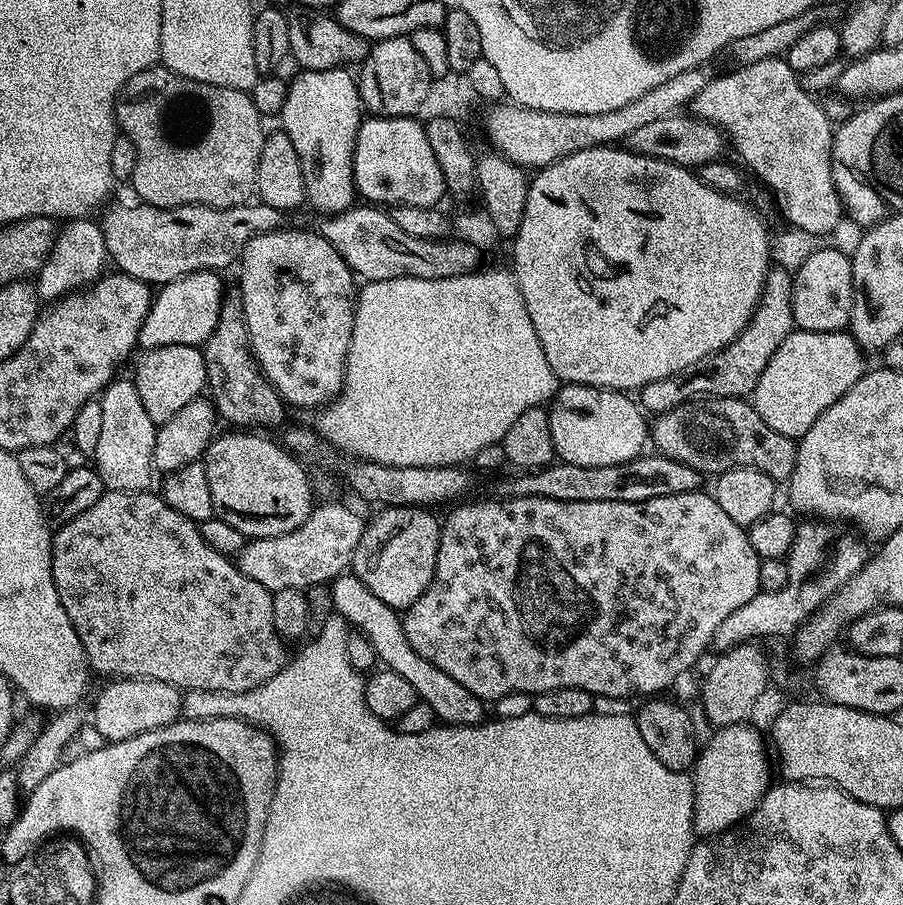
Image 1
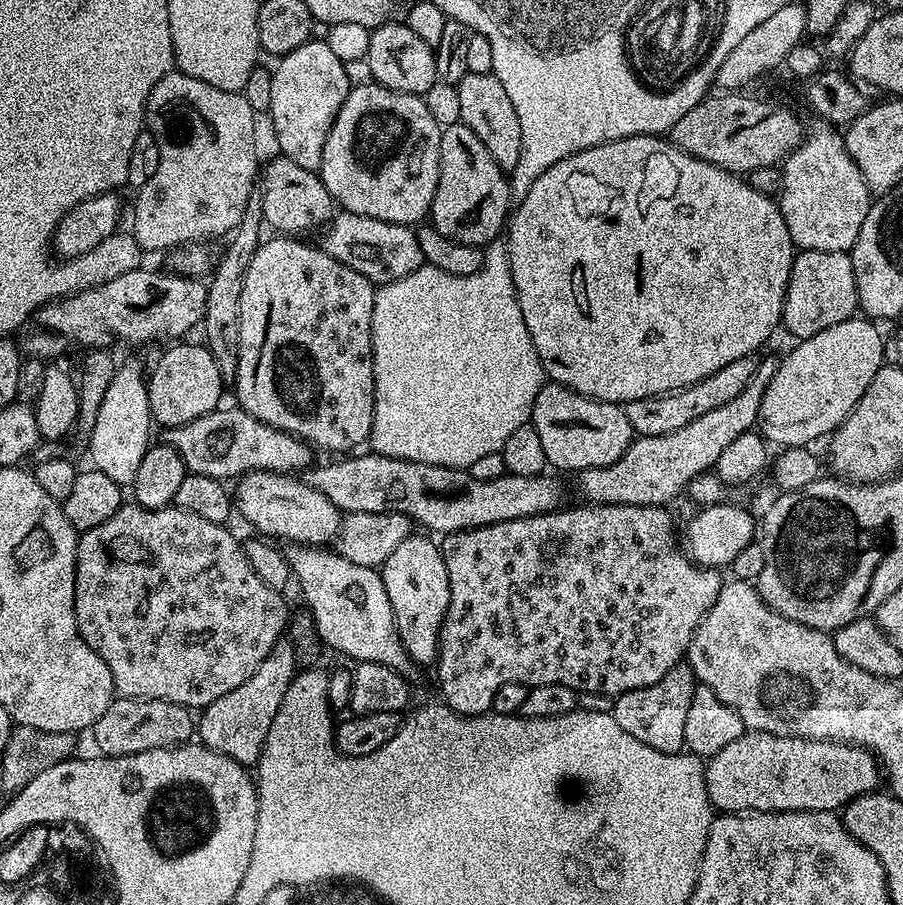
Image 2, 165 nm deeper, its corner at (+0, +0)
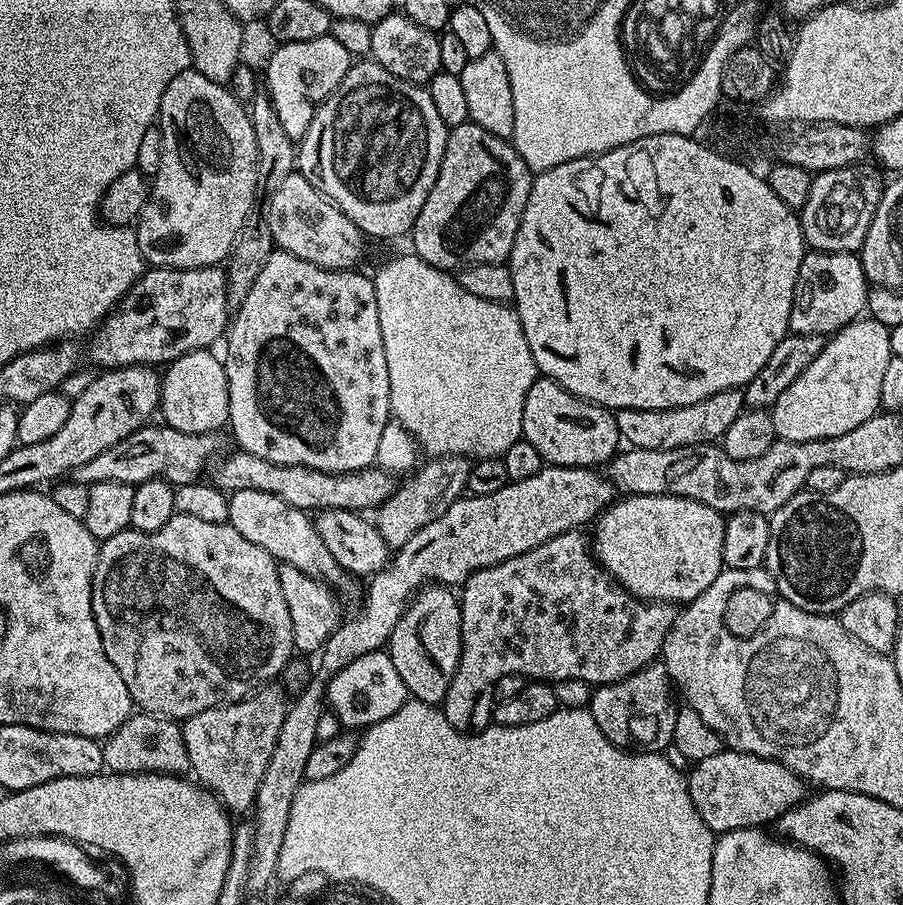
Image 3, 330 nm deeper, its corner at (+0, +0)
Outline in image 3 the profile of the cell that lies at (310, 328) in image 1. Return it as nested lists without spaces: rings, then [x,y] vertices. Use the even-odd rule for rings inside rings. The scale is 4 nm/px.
[[[275,250],[270,253],[265,265],[258,271],[250,292],[246,294],[246,300],[231,317],[230,327],[226,332],[227,340],[228,353],[223,353],[222,359],[230,394],[228,424],[230,429],[232,428],[233,436],[240,443],[237,444],[239,451],[258,454],[258,458],[266,458],[266,462],[286,466],[306,466],[323,472],[357,472],[376,464],[378,441],[382,438],[382,430],[386,430],[386,426],[390,423],[392,403],[390,402],[390,370],[386,366],[382,326],[378,322],[376,285],[371,275],[363,276],[360,270],[314,266],[302,258],[294,258],[294,254]]]

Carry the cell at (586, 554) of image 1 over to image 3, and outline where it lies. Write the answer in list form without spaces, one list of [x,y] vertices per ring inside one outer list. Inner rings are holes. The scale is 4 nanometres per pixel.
[[[580,530],[563,532],[546,542],[542,546],[534,546],[526,550],[526,554],[518,554],[506,562],[498,562],[489,568],[483,568],[473,572],[467,580],[464,581],[458,592],[460,601],[460,621],[462,622],[462,634],[460,635],[460,657],[454,678],[450,682],[450,690],[446,690],[446,698],[442,705],[442,711],[446,722],[454,726],[454,730],[459,732],[480,732],[483,728],[489,727],[493,723],[492,709],[494,701],[492,699],[492,687],[498,682],[498,678],[506,678],[506,674],[518,674],[532,682],[557,682],[556,680],[581,680],[584,684],[599,686],[601,684],[613,684],[622,682],[630,678],[638,670],[642,670],[648,664],[653,663],[664,651],[664,639],[668,636],[678,615],[677,609],[668,602],[649,602],[633,596],[627,592],[624,585],[619,584],[617,580],[598,563],[593,545],[584,537],[585,533]]]

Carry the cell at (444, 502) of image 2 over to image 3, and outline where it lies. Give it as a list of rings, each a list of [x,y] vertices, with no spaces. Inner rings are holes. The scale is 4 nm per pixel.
[[[239,450],[233,452],[233,456],[225,455],[211,469],[211,472],[213,471],[212,476],[210,472],[211,483],[229,494],[237,490],[262,490],[266,494],[274,494],[274,498],[282,498],[282,502],[309,514],[321,508],[375,510],[398,487],[397,481],[392,481],[395,480],[393,473],[382,470],[378,466],[363,468],[357,472],[323,472],[306,466],[286,466],[266,462],[266,458],[258,458],[258,454],[249,452]]]

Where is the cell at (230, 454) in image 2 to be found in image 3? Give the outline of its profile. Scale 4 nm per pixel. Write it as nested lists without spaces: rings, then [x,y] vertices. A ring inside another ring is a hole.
[[[167,426],[152,427],[139,428],[134,434],[110,446],[110,450],[102,450],[102,454],[90,458],[90,462],[75,468],[70,473],[71,479],[87,485],[115,480],[133,486],[147,480],[167,480],[173,486],[189,484],[201,479],[209,465],[225,451],[223,435],[220,432],[186,434]],[[204,467],[206,467],[205,472]]]

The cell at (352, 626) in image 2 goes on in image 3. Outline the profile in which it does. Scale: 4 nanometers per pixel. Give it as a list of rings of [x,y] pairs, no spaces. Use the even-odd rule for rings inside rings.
[[[237,490],[229,495],[228,505],[228,523],[234,526],[234,530],[238,530],[242,538],[250,538],[254,546],[262,546],[262,550],[269,552],[279,563],[298,566],[302,574],[319,577],[336,590],[348,588],[354,583],[353,577],[345,572],[342,565],[334,562],[330,550],[326,550],[326,542],[322,542],[316,532],[316,525],[309,513],[262,490]]]

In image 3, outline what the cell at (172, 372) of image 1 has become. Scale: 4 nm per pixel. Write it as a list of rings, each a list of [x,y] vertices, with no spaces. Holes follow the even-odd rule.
[[[212,350],[187,352],[163,369],[158,412],[164,415],[163,423],[167,427],[186,434],[202,434],[220,432],[228,424],[228,379],[223,359],[214,353]]]

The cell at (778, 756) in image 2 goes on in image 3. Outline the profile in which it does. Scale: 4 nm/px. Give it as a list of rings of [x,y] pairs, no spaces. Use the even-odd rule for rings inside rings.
[[[722,750],[695,761],[691,768],[692,773],[689,771],[686,776],[690,802],[694,802],[694,810],[698,810],[702,822],[706,822],[713,834],[768,826],[764,824],[779,821],[806,796],[805,781],[785,764],[749,752]]]

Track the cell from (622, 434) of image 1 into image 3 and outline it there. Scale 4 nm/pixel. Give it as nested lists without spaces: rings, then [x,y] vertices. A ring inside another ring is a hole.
[[[537,378],[524,396],[522,410],[523,439],[538,450],[545,462],[562,468],[596,468],[607,465],[621,447],[615,415],[599,404],[581,400],[560,384]]]

